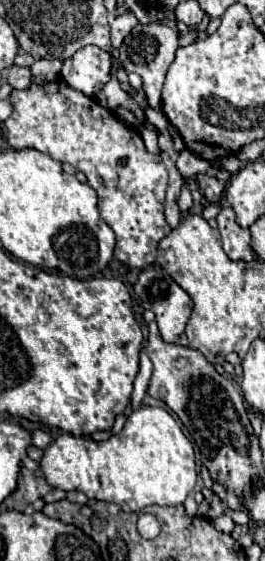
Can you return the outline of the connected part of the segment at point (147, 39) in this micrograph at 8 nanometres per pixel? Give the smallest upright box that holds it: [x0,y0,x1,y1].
[120,22,178,110]

